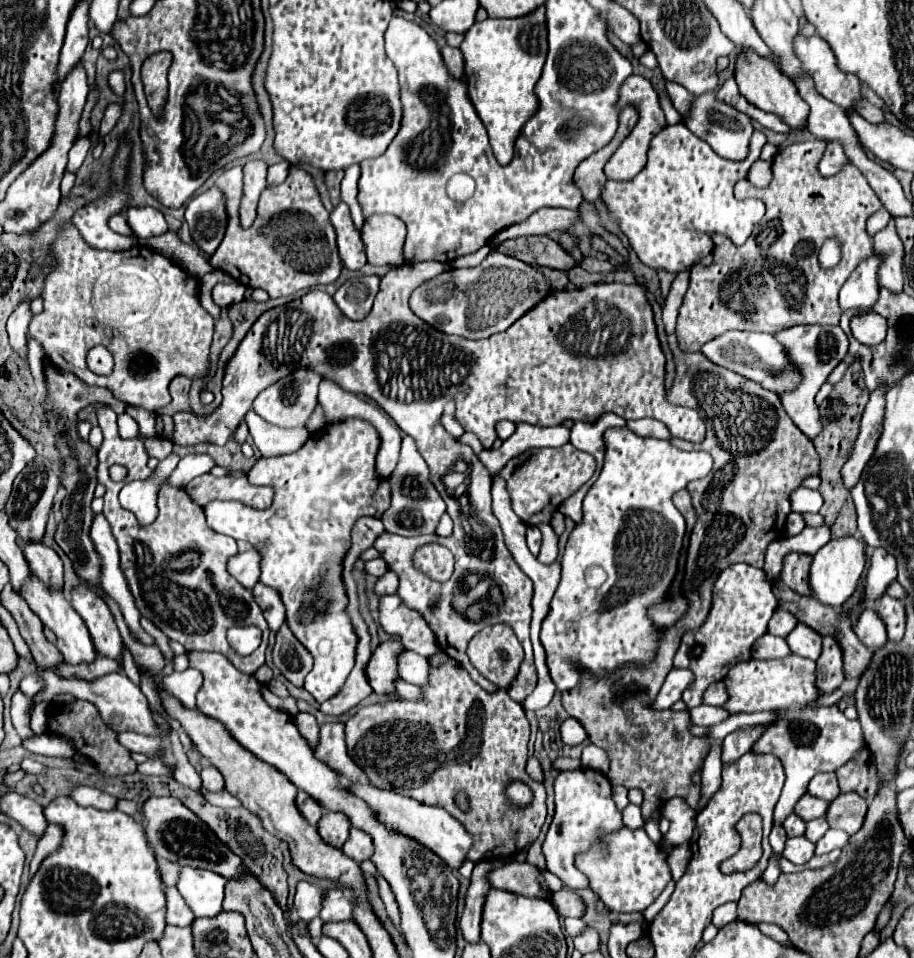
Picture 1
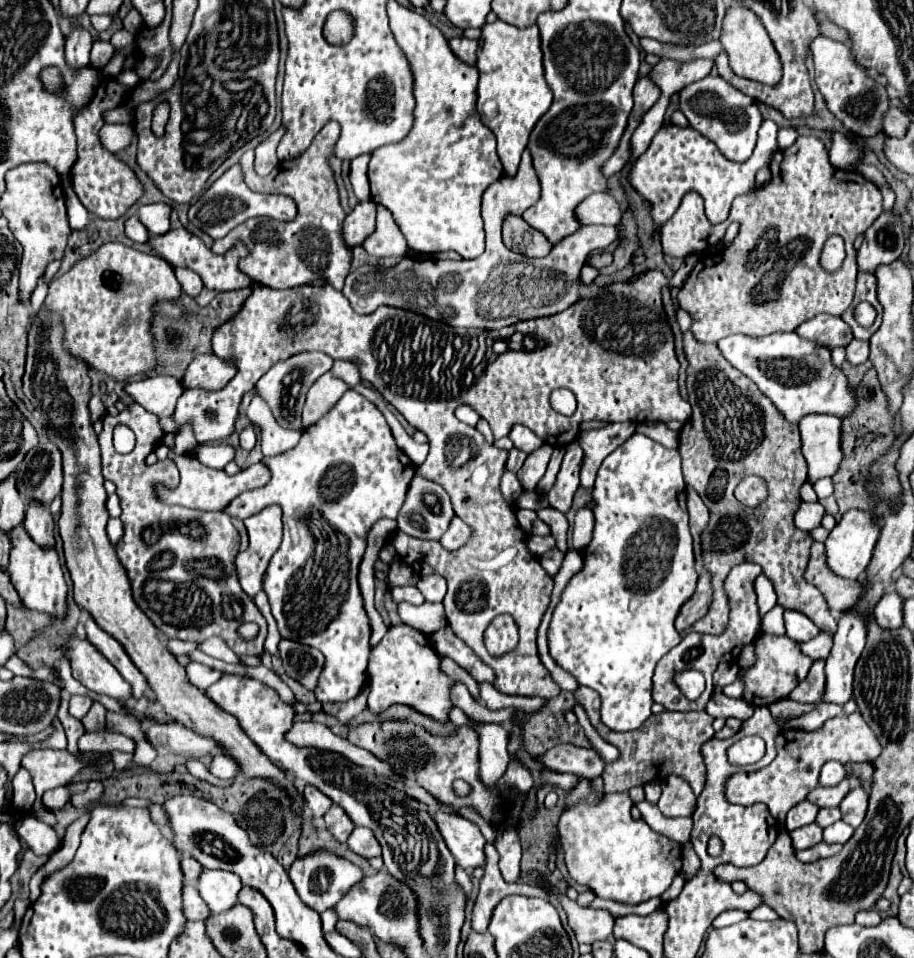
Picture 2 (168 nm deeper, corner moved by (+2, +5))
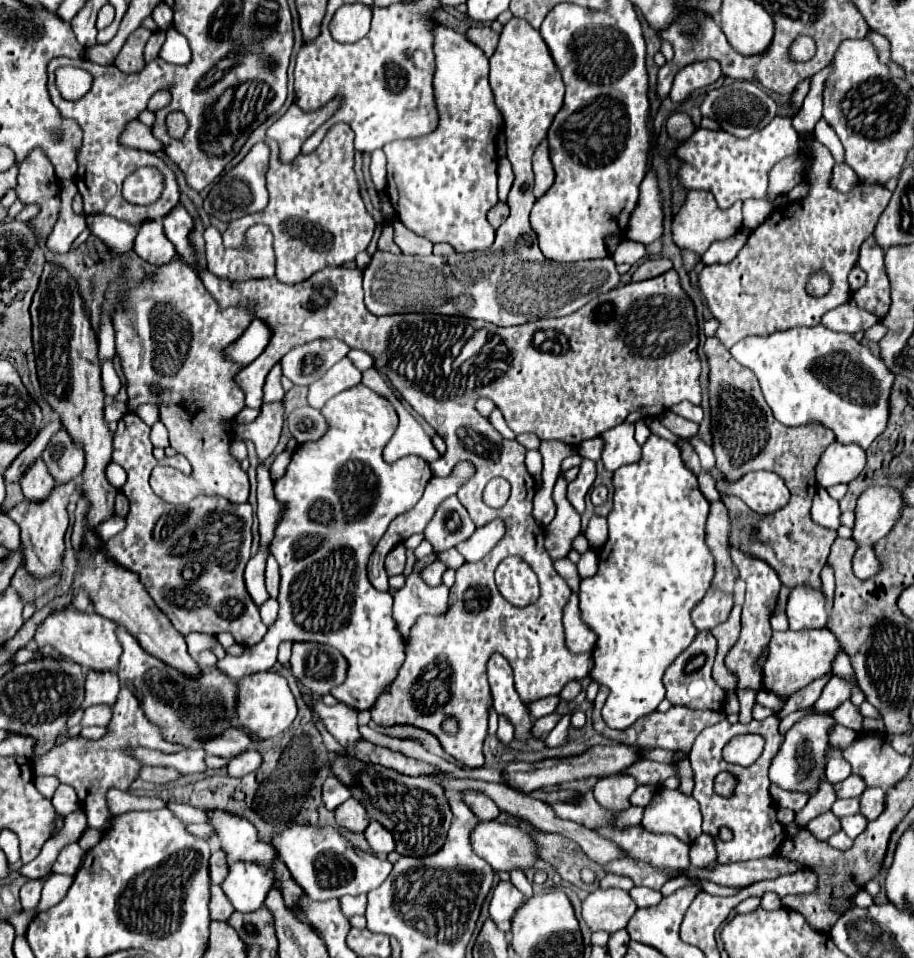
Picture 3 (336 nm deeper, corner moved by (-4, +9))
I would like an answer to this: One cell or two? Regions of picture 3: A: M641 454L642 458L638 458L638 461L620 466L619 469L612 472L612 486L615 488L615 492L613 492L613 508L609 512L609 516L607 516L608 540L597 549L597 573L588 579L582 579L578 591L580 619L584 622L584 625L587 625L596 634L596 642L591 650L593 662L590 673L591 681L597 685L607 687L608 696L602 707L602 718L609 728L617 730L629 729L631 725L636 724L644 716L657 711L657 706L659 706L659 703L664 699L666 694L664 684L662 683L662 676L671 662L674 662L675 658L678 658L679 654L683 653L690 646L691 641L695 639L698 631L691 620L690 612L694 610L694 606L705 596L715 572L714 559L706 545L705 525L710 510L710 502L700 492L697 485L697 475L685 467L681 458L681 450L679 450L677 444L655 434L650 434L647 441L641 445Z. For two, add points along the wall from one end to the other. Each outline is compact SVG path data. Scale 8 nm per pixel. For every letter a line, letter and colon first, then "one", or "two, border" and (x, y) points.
A: one

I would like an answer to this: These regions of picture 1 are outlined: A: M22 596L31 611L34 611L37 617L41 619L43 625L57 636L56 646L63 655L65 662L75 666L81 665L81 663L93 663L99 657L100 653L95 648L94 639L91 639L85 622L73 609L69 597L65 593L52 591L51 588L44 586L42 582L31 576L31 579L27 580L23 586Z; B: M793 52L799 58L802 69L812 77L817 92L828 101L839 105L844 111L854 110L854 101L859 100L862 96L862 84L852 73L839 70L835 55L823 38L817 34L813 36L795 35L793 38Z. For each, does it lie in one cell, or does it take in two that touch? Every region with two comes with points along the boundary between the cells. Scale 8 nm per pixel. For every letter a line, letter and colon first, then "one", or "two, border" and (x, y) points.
A: one
B: one

